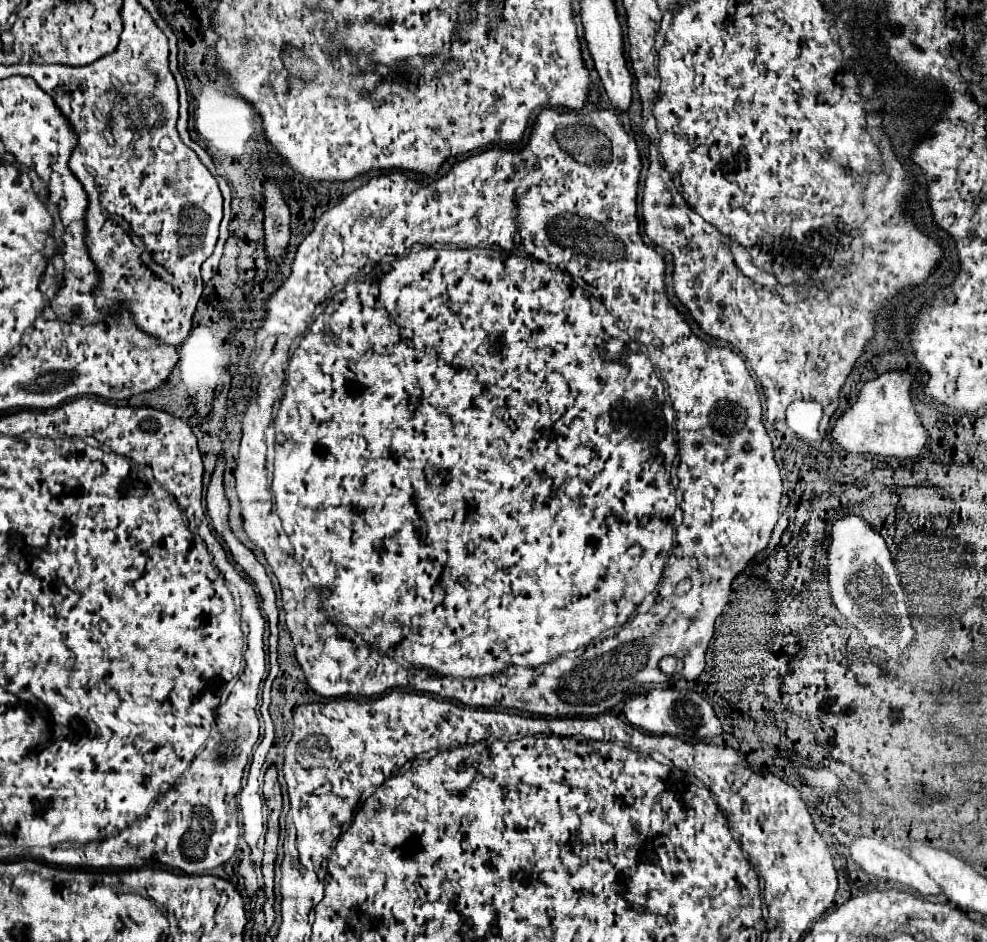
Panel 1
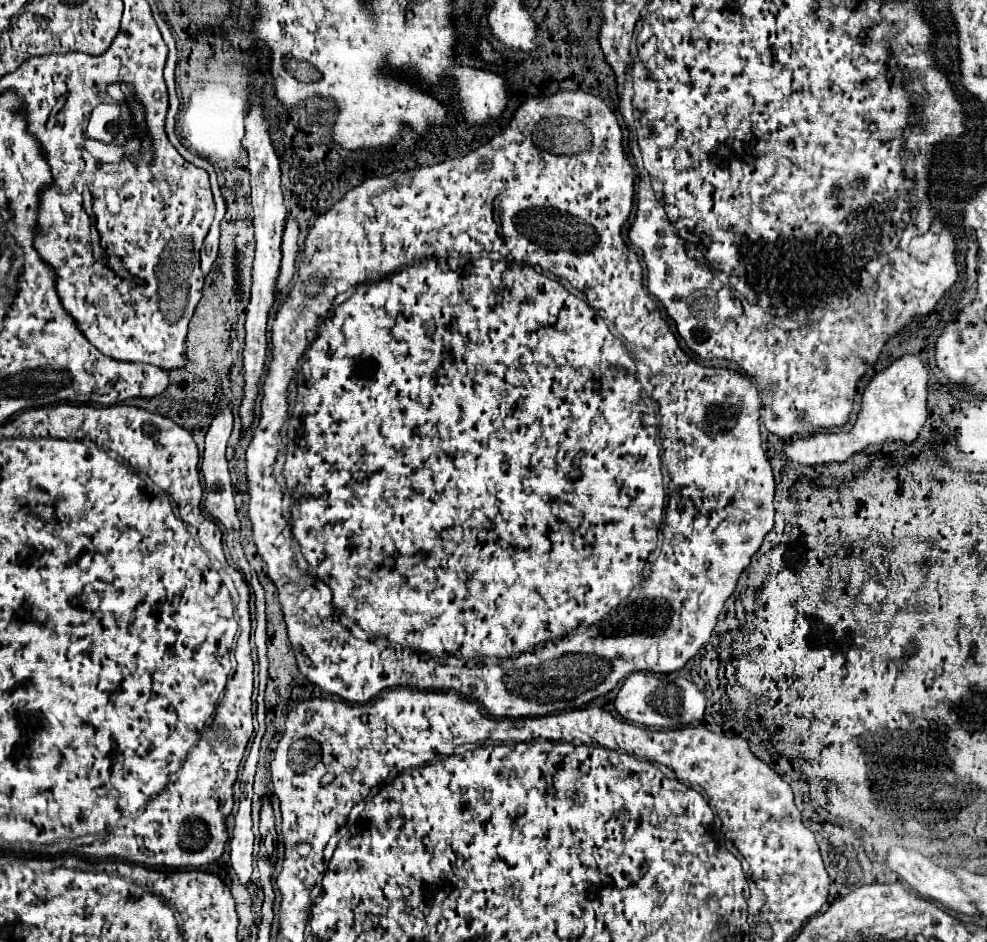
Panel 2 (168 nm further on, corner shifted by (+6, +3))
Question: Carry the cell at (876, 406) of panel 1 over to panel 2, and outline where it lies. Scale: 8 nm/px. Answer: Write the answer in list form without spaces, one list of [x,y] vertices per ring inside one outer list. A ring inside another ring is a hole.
[[[904,355],[896,359],[890,367],[878,371],[866,385],[862,395],[862,409],[856,417],[854,427],[848,433],[816,433],[808,439],[798,439],[788,445],[786,457],[802,465],[822,465],[830,461],[846,461],[850,455],[860,453],[868,445],[882,445],[886,441],[902,441],[910,445],[916,441],[924,421],[926,421],[926,383],[928,371],[920,357]]]

